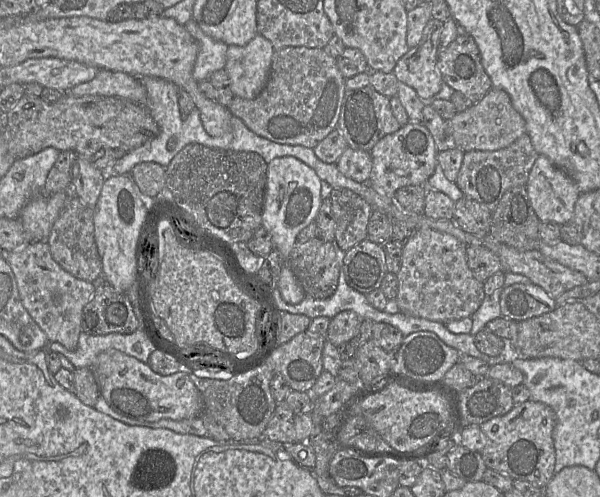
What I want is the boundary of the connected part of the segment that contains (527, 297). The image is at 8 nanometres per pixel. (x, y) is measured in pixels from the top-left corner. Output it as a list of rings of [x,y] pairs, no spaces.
[[[516,283],[501,290],[501,316],[510,320],[524,321],[551,312],[557,306],[555,299],[533,283]]]

